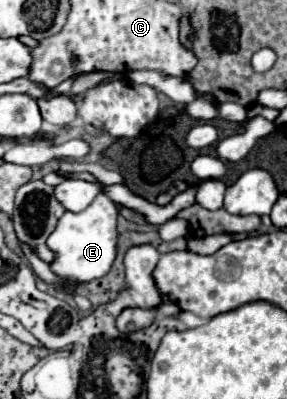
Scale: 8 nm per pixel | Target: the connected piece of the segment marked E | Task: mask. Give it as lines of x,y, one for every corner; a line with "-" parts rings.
97,194
97,198
83,212
65,212
57,222
55,232
49,236
49,248
57,254
51,270
79,282
91,282
105,276
117,256
117,214
115,202
111,202
105,194

